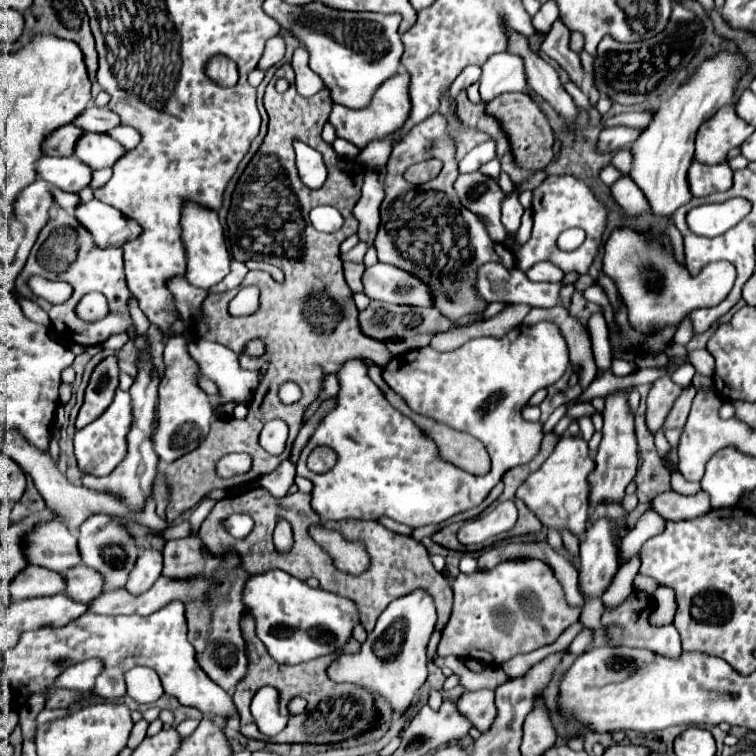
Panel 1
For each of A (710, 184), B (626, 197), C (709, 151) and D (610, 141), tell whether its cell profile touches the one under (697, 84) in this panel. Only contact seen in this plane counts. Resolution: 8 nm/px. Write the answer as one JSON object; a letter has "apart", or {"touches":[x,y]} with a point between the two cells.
{"A":{"touches":[686,179]},"B":{"touches":[640,189]},"C":{"touches":[702,124]},"D":{"touches":[635,139]}}

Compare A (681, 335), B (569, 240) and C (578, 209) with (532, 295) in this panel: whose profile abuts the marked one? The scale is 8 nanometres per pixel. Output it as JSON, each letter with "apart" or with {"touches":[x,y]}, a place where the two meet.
{"A":"apart","B":"apart","C":{"touches":[574,271]}}

